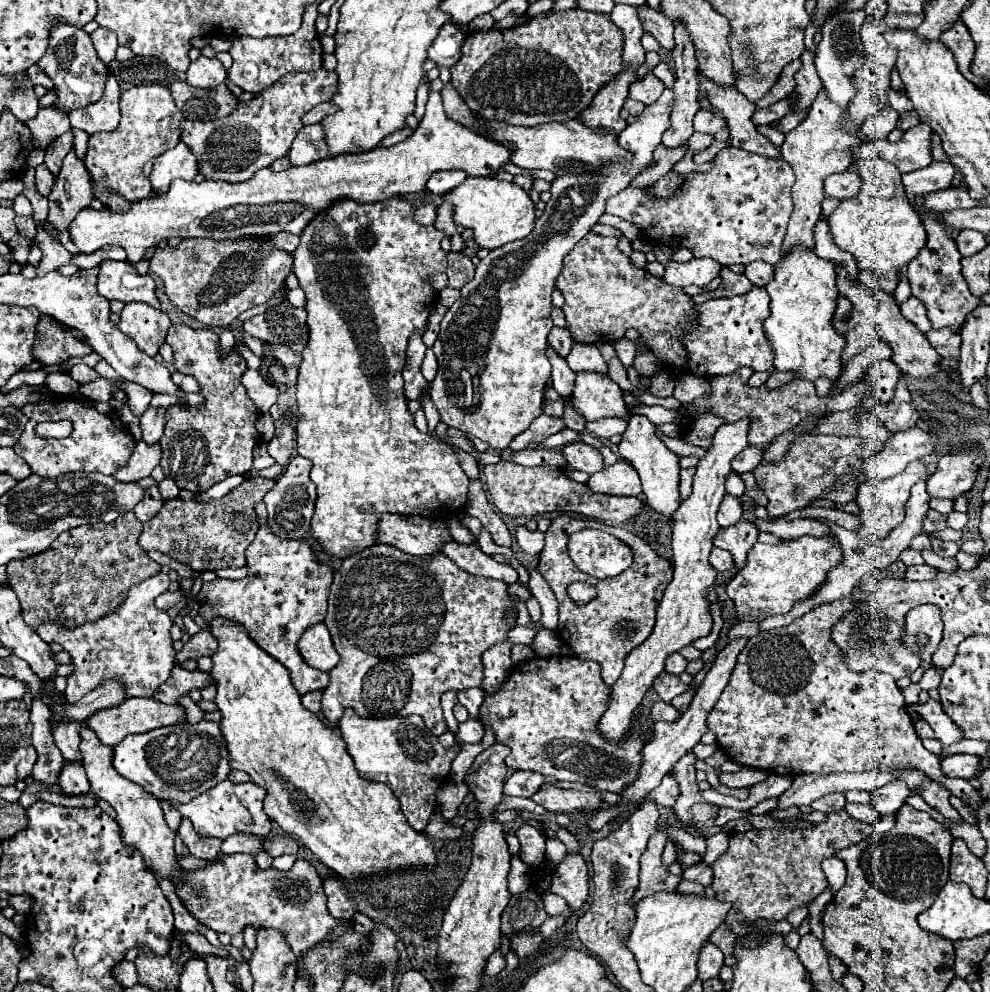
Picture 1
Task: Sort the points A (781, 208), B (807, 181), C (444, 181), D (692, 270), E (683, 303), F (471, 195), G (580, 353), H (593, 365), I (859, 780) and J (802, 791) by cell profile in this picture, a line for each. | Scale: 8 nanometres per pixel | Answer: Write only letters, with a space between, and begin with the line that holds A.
A
B
C
D
E
F
G H
I J

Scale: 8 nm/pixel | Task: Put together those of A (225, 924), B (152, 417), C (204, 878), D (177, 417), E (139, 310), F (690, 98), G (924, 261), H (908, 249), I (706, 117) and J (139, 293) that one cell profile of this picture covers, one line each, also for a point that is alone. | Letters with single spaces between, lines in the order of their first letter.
A C
B
D
E
F
G
H
I
J

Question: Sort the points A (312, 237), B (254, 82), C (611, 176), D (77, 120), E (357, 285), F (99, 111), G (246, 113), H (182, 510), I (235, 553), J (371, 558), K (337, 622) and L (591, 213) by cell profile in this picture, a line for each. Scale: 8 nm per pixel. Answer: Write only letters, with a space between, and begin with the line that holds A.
A E
B
C L
D F
G
H I
J K

